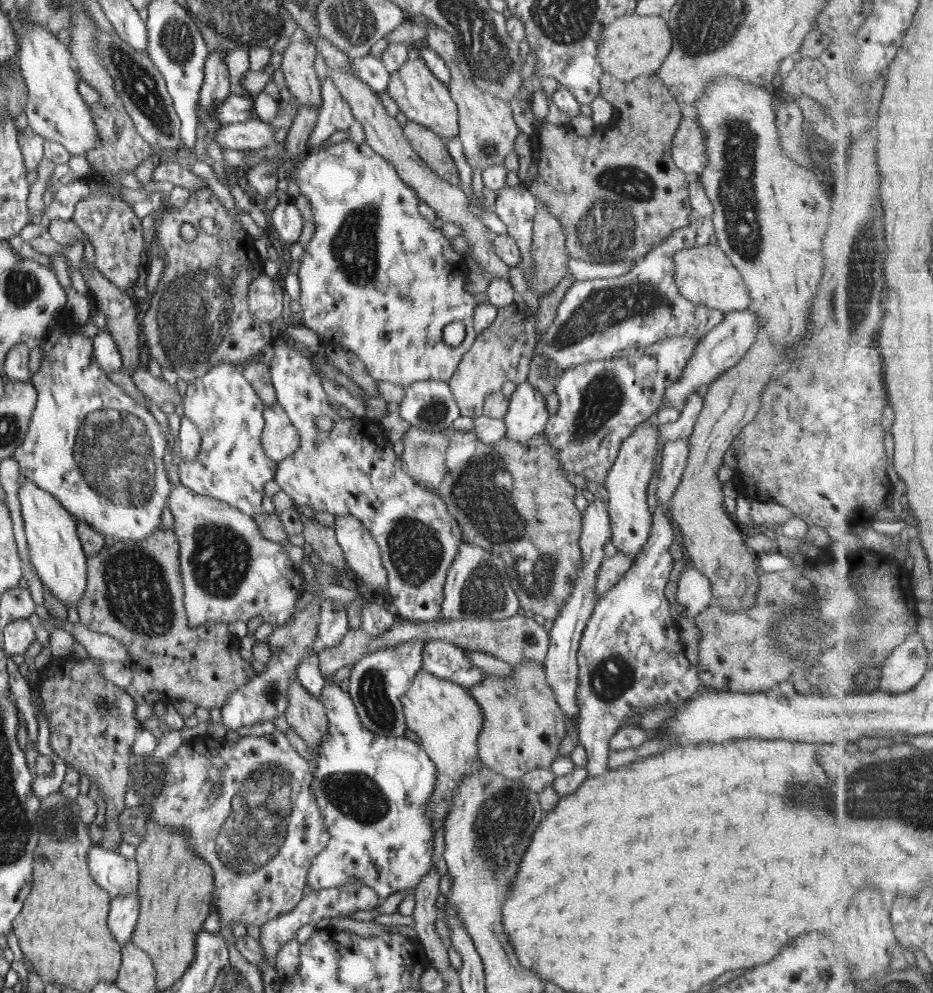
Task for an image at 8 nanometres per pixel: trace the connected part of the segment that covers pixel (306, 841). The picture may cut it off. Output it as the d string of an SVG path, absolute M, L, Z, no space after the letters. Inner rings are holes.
M274 730L271 734L261 737L241 737L236 743L228 743L227 739L217 740L212 737L193 739L184 741L183 745L167 759L163 760L163 774L161 781L163 787L159 792L155 792L151 798L151 808L146 811L146 817L152 822L158 823L159 827L168 828L172 832L182 834L188 840L190 850L208 862L210 870L214 873L214 891L210 904L215 904L218 908L221 925L232 927L236 922L243 922L245 926L256 924L262 926L273 918L281 914L289 913L303 898L306 886L306 877L310 871L312 862L326 849L330 836L326 829L326 823L322 817L321 810L316 804L315 796L311 793L310 783L313 777L313 769L310 761L303 758L286 738L285 733ZM220 782L220 791L212 791L214 784Z

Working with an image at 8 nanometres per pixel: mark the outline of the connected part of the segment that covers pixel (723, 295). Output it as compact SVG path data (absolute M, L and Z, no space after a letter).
M705 244L674 253L675 283L680 294L702 309L713 308L726 314L735 310L748 309L750 293L738 269L717 245Z

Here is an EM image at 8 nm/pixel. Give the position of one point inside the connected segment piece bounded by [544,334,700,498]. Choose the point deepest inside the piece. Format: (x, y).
(601, 402)

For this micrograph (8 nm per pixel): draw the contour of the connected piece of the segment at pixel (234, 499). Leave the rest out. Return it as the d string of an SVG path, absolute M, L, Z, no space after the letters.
M219 363L210 368L202 377L188 381L186 395L183 398L184 416L186 416L199 430L201 447L198 457L194 460L183 460L179 464L181 484L190 488L194 493L204 497L214 497L227 502L235 509L251 517L262 513L262 498L264 486L274 480L277 462L274 462L263 449L262 431L264 427L264 408L260 397L253 387L246 381L239 365Z

